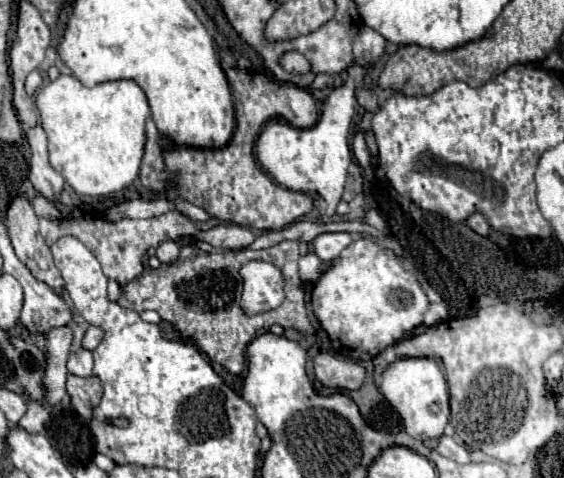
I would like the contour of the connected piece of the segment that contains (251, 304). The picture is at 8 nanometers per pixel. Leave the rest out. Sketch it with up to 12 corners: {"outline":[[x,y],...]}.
{"outline":[[250,261],[242,309],[254,315],[284,301],[284,281],[274,265]]}

